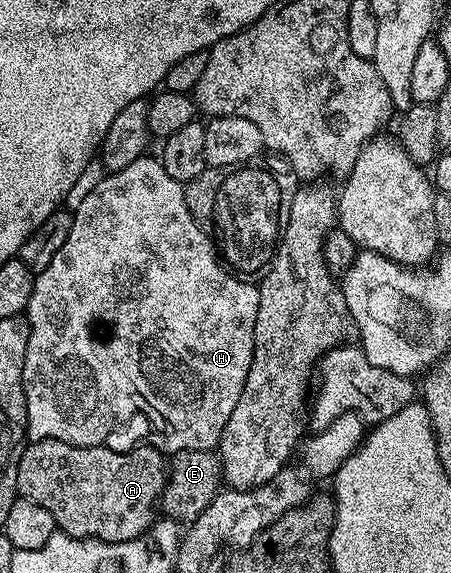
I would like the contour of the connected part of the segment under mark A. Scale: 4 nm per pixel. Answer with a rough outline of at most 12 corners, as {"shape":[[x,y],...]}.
{"shape":[[30,441],[17,493],[60,533],[126,542],[159,514],[167,458]]}

